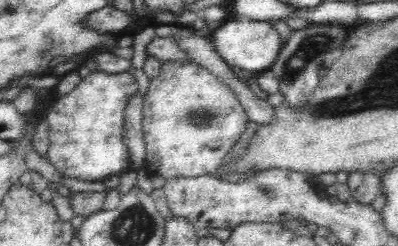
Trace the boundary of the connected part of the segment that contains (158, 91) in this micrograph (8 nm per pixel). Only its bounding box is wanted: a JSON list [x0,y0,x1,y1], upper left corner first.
[143,62,251,179]

